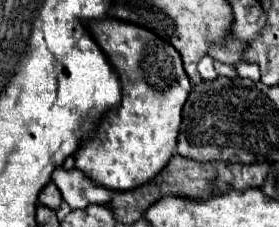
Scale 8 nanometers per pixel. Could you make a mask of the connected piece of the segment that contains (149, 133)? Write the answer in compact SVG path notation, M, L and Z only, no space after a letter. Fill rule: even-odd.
M106 18L90 22L90 32L120 76L122 102L104 116L96 136L76 152L76 168L112 192L128 192L150 182L170 162L178 144L182 106L192 86L176 48L150 30Z

